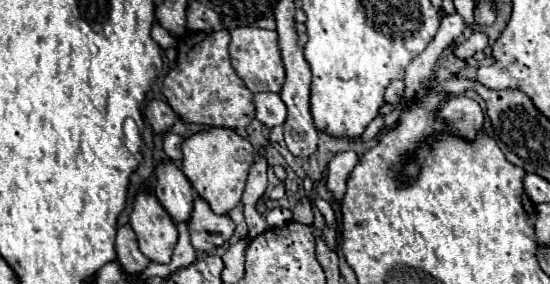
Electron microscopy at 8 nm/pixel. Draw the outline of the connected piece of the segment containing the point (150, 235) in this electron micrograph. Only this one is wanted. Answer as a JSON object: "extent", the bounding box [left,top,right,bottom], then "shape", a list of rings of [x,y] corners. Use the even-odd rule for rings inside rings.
{"extent":[130,188,178,264],"shape":[[[142,188],[134,198],[130,226],[136,232],[138,246],[152,262],[168,264],[172,250],[178,242],[178,230],[160,200]]]}

